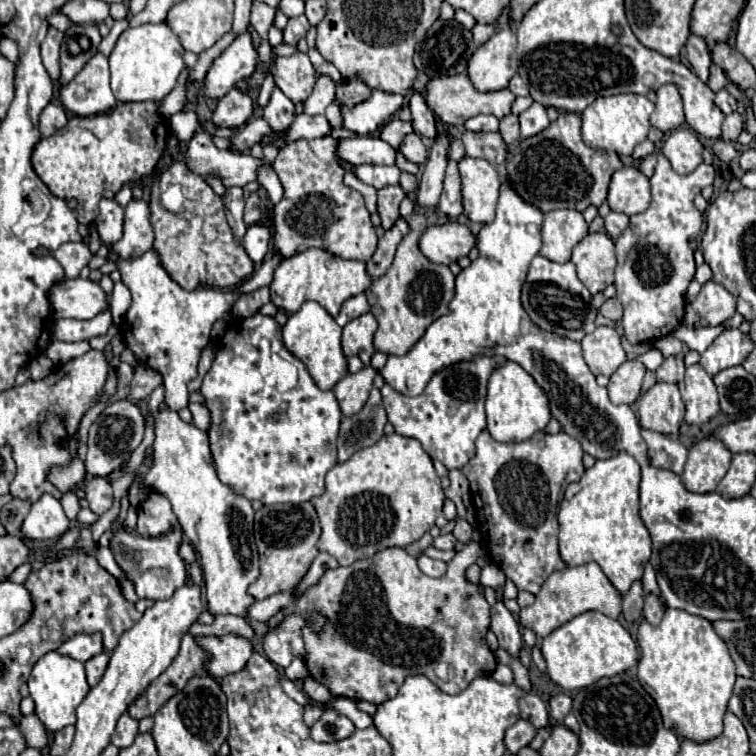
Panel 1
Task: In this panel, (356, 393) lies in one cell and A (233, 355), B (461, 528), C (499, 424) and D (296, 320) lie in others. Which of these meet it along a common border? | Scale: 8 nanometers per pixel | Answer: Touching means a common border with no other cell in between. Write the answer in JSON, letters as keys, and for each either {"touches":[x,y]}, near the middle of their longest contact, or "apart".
{"A":{"touches":[337,402]},"B":"apart","C":"apart","D":{"touches":[339,380]}}

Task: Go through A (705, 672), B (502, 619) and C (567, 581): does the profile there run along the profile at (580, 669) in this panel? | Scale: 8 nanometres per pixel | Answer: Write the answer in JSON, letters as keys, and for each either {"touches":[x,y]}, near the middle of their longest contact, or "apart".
{"A":{"touches":[640,653]},"B":"apart","C":{"touches":[576,616]}}

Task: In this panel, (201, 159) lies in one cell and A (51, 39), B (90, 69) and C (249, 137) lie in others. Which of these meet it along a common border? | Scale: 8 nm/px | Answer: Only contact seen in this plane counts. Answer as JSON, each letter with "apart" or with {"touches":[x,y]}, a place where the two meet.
{"A":"apart","B":"apart","C":{"touches":[239,151]}}

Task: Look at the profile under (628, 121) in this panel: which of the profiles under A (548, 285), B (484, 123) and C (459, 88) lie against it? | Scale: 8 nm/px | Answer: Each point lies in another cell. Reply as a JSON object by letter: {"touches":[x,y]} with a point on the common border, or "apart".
{"A":"apart","B":"apart","C":"apart"}

